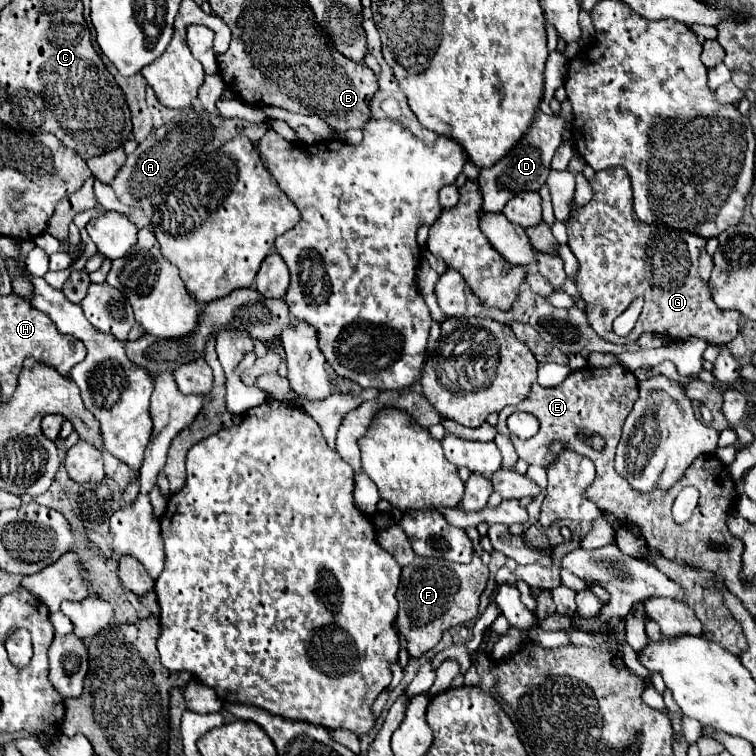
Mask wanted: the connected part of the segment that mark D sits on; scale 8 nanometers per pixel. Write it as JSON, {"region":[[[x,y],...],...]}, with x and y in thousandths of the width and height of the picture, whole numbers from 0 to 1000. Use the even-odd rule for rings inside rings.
{"region":[[[710,149],[708,163],[697,171],[697,176],[687,184],[687,189],[652,221],[636,224],[634,229],[634,245],[639,253],[639,279],[663,279],[668,269],[684,255],[679,250],[705,250],[713,253],[716,245],[721,245],[726,224],[729,224],[729,208],[734,197],[742,192],[742,173],[750,165],[742,155],[726,155],[721,149]]]}

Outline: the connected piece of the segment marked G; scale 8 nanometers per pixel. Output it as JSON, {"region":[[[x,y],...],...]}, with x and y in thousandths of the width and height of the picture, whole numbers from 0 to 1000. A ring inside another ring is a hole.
{"region":[[[808,221],[800,226],[790,226],[784,237],[779,237],[784,250],[784,261],[776,271],[763,274],[755,266],[755,282],[750,290],[750,311],[753,329],[766,345],[766,358],[761,366],[761,377],[766,390],[774,396],[779,430],[798,443],[798,448],[808,448],[808,454],[840,454],[851,440],[877,440],[893,451],[906,451],[914,446],[927,446],[940,456],[962,456],[970,451],[980,435],[978,411],[956,411],[940,398],[938,388],[938,364],[943,356],[943,343],[933,332],[933,316],[911,306],[896,306],[880,298],[858,298],[845,292],[837,279],[837,253],[829,226],[821,221]],[[840,393],[851,393],[853,403],[840,427],[840,435],[819,446],[811,440],[811,425],[819,419]]]}

